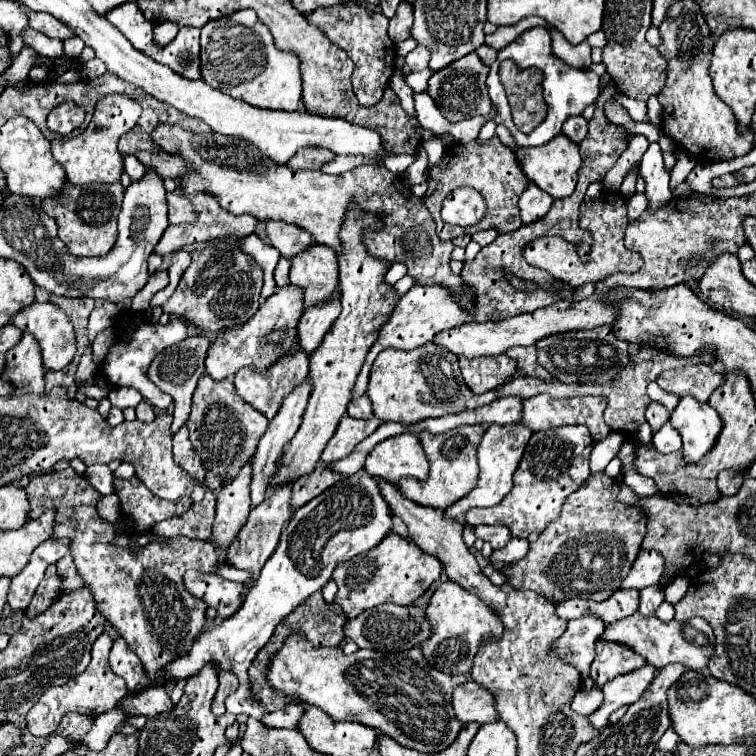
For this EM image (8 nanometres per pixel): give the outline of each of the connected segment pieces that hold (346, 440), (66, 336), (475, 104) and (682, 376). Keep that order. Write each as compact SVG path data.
M344 414L344 418L340 420L340 426L336 428L334 438L324 448L324 454L320 456L320 462L324 466L330 466L332 462L338 462L340 458L346 458L348 454L352 454L352 450L366 436L370 436L378 428L378 424L380 424L378 418L356 420L356 418L350 418L348 414Z
M34 302L16 314L12 324L22 332L30 332L34 338L38 338L42 362L48 370L62 370L70 364L76 352L74 330L68 316L58 306L50 302Z
M472 52L472 54L464 56L464 58L448 64L444 70L432 72L426 92L432 96L438 110L450 122L472 118L472 116L488 116L490 110L492 110L492 102L488 98L486 76L488 76L488 66Z
M696 364L688 368L668 370L658 376L658 386L674 396L694 396L700 402L708 402L710 394L724 382L724 374L716 372L710 364Z

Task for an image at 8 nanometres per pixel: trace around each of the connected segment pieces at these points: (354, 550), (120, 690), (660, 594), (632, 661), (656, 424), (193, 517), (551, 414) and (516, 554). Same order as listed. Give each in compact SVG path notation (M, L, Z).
M366 470L344 478L344 482L334 484L332 488L306 502L292 514L288 526L280 536L276 552L262 566L262 572L256 584L248 590L246 602L240 606L240 610L226 618L220 626L200 634L190 650L190 656L178 658L170 666L166 666L162 678L178 682L196 674L204 664L216 662L220 670L228 670L240 680L234 696L226 698L226 710L230 714L246 714L260 720L266 714L266 708L252 694L248 666L270 640L276 626L292 610L296 610L296 606L302 606L314 592L320 592L324 588L338 562L346 562L356 554L370 550L386 534L392 532L390 514L392 512L388 504L380 496L376 478Z
M100 634L100 638L94 642L94 648L92 648L90 666L80 676L66 682L64 686L48 688L40 696L40 700L30 708L30 712L26 716L28 730L34 736L50 738L56 732L62 716L68 714L68 712L80 712L80 714L86 714L86 716L96 716L96 714L102 714L104 710L112 710L116 706L116 702L128 692L128 688L126 688L126 682L120 676L112 674L112 668L108 666L110 648L112 648L112 638L108 634Z
M648 586L648 588L640 590L638 612L644 616L652 616L662 602L664 602L664 590L660 586Z
M598 640L596 658L590 666L590 678L596 682L596 686L604 686L608 680L638 670L644 664L644 658L640 658L632 648L608 640Z
M650 402L648 410L646 410L646 420L652 426L652 432L660 430L662 424L668 422L668 418L670 418L670 412L660 402Z
M206 490L202 502L192 504L190 510L182 516L156 522L156 526L152 526L152 534L158 538L174 538L182 534L196 540L208 540L214 524L214 514L216 514L216 496L212 490Z
M538 394L534 398L524 400L522 406L522 418L520 424L528 426L532 432L536 430L550 430L556 426L566 426L566 424L584 424L590 430L590 436L594 442L600 442L602 438L606 438L612 430L606 426L602 414L606 408L606 400L600 396L578 396L578 398L550 398L548 394Z
M512 538L504 548L494 550L489 559L491 562L502 561L506 564L511 564L522 559L526 552L528 552L528 540Z

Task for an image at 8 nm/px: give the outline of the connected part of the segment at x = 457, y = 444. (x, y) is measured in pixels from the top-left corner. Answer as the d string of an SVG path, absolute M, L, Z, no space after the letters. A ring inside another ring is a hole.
M458 426L456 430L436 434L436 436L428 434L428 432L420 432L418 438L420 438L424 452L428 456L428 462L430 462L430 476L426 482L402 478L398 482L400 492L406 498L412 498L414 502L418 502L422 506L434 506L434 508L442 508L442 510L452 506L456 500L464 498L464 494L468 494L472 490L472 486L476 486L476 478L478 478L476 446L480 444L482 434L484 434L482 426Z

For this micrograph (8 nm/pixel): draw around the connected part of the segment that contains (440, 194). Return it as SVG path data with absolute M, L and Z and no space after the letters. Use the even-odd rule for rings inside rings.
M494 134L486 144L476 144L476 142L468 142L468 144L450 144L444 152L444 158L440 164L436 164L430 172L428 172L428 192L424 196L424 204L430 210L436 226L438 226L438 236L442 240L452 240L456 236L462 234L476 234L480 230L486 228L498 228L500 232L512 232L516 228L520 228L520 218L518 218L518 198L524 192L524 186L528 186L528 178L526 174L520 170L516 156L512 152L510 146L504 146L500 142L500 138ZM462 186L470 186L474 190L478 190L488 206L488 214L482 218L480 224L476 226L468 226L468 228L460 228L460 226L452 226L446 224L440 218L440 208L442 208L442 200L454 190L454 188L462 188Z

